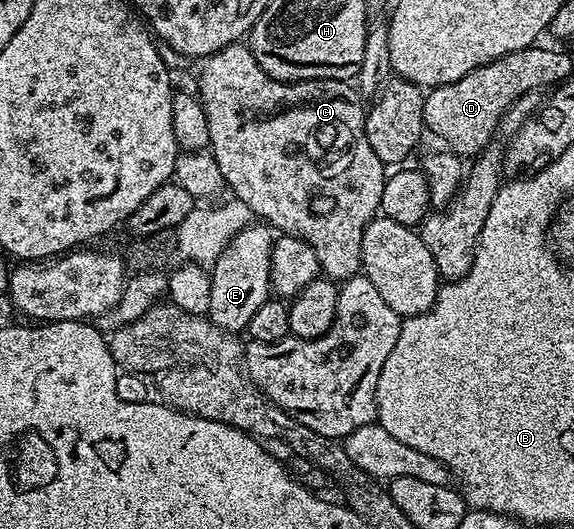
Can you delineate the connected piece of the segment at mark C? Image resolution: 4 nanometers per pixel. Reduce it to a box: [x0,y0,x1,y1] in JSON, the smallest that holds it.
[197,42,385,281]

